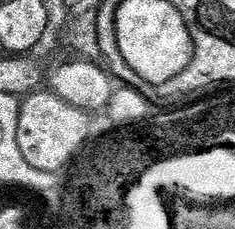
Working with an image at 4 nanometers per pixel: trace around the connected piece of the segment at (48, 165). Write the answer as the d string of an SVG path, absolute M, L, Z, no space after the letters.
M50 89L33 91L31 95L23 96L20 105L18 149L22 149L22 157L34 165L37 173L59 173L75 160L89 142L88 134L92 131L92 123L88 119L91 119L89 112L74 109L74 105L66 105L66 101L62 101L62 97Z

